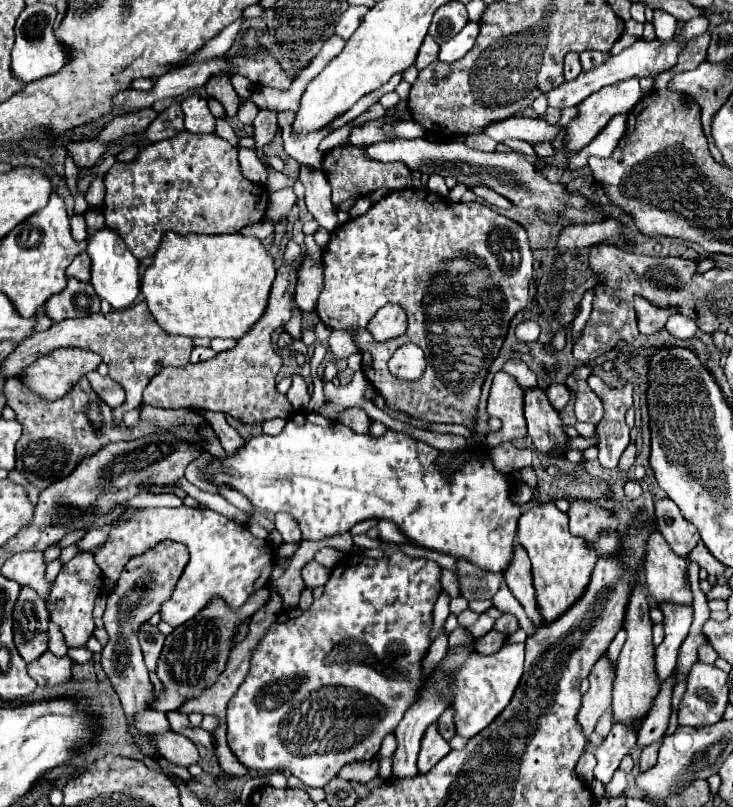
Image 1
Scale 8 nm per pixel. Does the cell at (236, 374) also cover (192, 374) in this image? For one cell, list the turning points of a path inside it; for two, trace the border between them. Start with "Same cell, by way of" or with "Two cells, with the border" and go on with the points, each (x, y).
Same cell, by way of (215, 372)

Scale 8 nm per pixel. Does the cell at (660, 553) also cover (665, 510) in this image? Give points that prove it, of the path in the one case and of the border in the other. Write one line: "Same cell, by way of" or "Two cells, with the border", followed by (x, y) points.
Two cells, with the border (657, 531), (666, 539), (674, 554), (688, 559)

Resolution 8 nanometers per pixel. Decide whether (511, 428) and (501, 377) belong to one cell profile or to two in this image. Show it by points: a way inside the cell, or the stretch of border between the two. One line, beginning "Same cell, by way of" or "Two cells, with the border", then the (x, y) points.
Same cell, by way of (504, 403)

